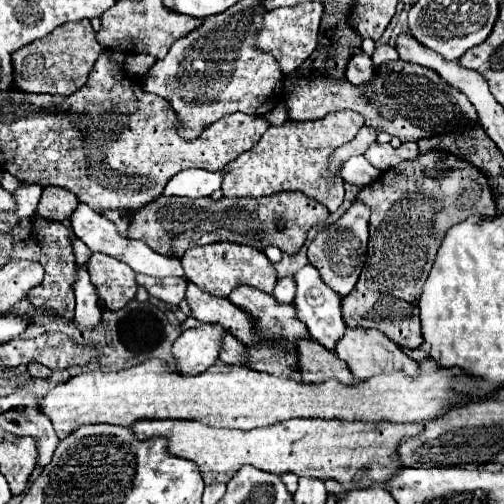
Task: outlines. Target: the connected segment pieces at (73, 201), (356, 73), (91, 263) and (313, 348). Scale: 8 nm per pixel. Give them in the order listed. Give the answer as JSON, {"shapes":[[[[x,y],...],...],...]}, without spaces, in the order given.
{"shapes":[[[[45,187],[37,207],[37,215],[47,221],[67,221],[71,219],[77,205],[79,201],[71,191],[61,187]]],[[[355,49],[353,55],[349,57],[345,77],[355,85],[369,83],[373,79],[373,61],[369,55],[365,55],[363,49]]],[[[93,253],[87,261],[87,271],[105,307],[121,309],[135,297],[135,273],[131,271],[131,267],[127,267],[127,263],[101,253]]],[[[299,339],[297,357],[299,357],[299,375],[305,383],[319,383],[329,377],[345,385],[355,383],[347,363],[341,361],[333,351],[325,349],[315,339]]]]}

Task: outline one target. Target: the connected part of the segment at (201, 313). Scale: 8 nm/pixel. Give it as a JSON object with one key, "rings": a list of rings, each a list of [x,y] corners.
{"rings":[[[187,283],[187,301],[191,307],[191,317],[199,319],[201,323],[219,323],[223,325],[233,337],[241,339],[245,345],[253,345],[255,341],[255,319],[247,317],[247,311],[241,311],[229,299],[221,299],[201,291],[197,285]]]}

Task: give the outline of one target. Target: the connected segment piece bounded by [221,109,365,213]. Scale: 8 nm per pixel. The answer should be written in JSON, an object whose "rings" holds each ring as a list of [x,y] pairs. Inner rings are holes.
{"rings":[[[337,111],[329,113],[319,121],[285,121],[283,125],[275,127],[271,125],[265,135],[249,149],[245,151],[237,161],[231,163],[231,173],[223,179],[223,195],[225,197],[263,197],[273,195],[279,191],[301,191],[309,199],[319,201],[327,211],[337,211],[343,203],[343,181],[337,175],[335,183],[329,183],[327,173],[327,157],[333,149],[339,145],[351,141],[357,131],[363,127],[363,117],[353,111]]]}

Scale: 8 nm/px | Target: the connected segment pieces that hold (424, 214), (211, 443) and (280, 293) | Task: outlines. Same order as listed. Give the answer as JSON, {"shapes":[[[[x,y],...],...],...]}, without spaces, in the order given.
{"shapes":[[[[425,151],[419,153],[413,161],[401,161],[397,167],[385,171],[377,183],[369,185],[369,189],[361,189],[355,201],[365,203],[371,209],[369,219],[369,247],[367,247],[367,261],[359,275],[359,281],[355,289],[343,297],[343,321],[347,327],[365,327],[365,329],[379,329],[383,331],[391,341],[395,341],[399,347],[415,349],[423,343],[421,335],[421,323],[417,323],[419,315],[419,295],[421,287],[425,283],[425,277],[433,265],[435,253],[439,249],[439,243],[445,235],[445,231],[471,217],[471,215],[485,215],[493,217],[497,213],[493,189],[489,183],[489,177],[481,173],[471,163],[465,163],[465,159],[459,159],[457,155],[451,155],[447,151]]],[[[289,419],[277,425],[267,425],[253,431],[241,429],[221,429],[211,427],[201,421],[141,421],[135,423],[133,433],[139,439],[149,439],[153,435],[169,439],[169,453],[191,459],[197,463],[203,481],[209,483],[229,483],[229,479],[243,465],[253,465],[261,471],[271,471],[281,475],[285,471],[297,473],[299,477],[333,477],[343,485],[351,487],[351,479],[359,467],[367,467],[369,475],[365,481],[383,485],[397,471],[401,471],[401,461],[397,447],[401,441],[419,435],[425,427],[423,423],[391,423],[391,421],[341,421],[341,419]]],[[[287,275],[285,279],[277,281],[277,285],[273,289],[273,297],[281,305],[287,305],[287,303],[293,301],[293,297],[295,297],[295,285],[293,285],[293,277],[291,275]]]]}

